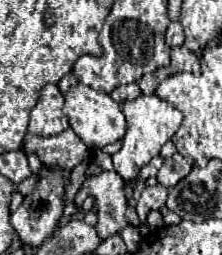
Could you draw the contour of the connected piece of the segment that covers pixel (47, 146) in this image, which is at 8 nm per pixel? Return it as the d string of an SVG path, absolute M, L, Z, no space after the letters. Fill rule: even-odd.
M67 129L59 135L41 137L41 135L29 135L23 151L35 153L39 161L47 167L65 167L71 171L79 163L89 163L91 153L87 145L75 135L73 129Z

